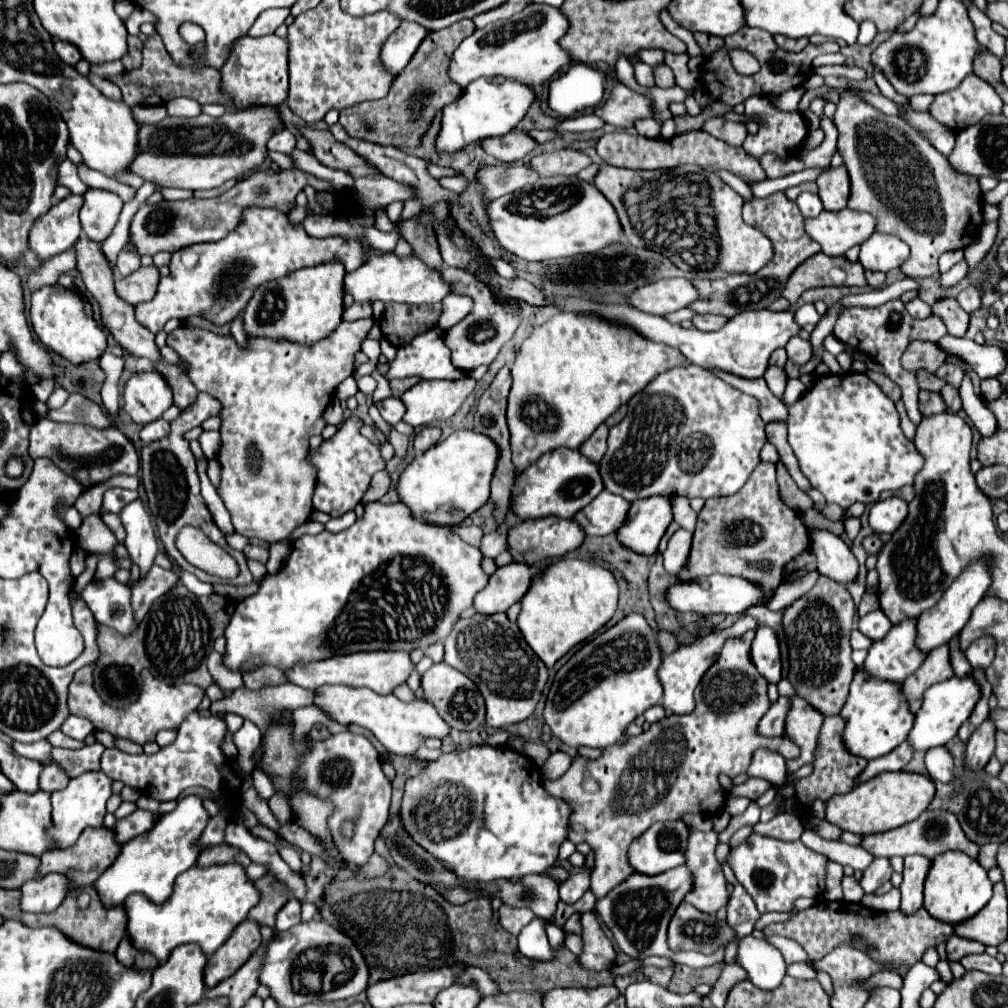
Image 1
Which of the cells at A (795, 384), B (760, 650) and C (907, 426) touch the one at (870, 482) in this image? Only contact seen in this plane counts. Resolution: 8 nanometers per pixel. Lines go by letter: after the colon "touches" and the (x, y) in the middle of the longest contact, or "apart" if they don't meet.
A: touches (798, 398)
B: apart
C: touches (899, 423)

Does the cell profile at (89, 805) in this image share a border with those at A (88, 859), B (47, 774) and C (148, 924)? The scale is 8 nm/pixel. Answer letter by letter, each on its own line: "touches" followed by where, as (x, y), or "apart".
A: touches (78, 838)
B: touches (62, 788)
C: apart

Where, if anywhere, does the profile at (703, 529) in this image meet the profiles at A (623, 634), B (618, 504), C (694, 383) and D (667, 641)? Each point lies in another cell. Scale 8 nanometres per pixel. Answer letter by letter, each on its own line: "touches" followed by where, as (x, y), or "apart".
A: apart
B: apart
C: touches (736, 490)
D: apart

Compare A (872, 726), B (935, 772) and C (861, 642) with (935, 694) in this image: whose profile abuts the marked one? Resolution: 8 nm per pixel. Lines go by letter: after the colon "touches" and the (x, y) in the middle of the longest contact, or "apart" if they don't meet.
A: touches (911, 727)
B: touches (933, 746)
C: apart

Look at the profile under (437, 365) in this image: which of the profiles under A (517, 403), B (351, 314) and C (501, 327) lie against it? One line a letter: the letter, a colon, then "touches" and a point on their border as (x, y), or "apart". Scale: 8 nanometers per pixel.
A: apart
B: apart
C: touches (450, 354)

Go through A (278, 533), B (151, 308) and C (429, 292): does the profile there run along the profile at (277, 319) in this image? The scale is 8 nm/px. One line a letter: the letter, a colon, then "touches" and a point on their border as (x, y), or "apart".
A: touches (295, 341)
B: touches (291, 273)
C: touches (343, 283)

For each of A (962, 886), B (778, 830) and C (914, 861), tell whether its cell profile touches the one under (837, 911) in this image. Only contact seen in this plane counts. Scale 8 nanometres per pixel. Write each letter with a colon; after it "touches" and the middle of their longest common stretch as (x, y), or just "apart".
A: touches (936, 918)
B: apart
C: touches (911, 913)

